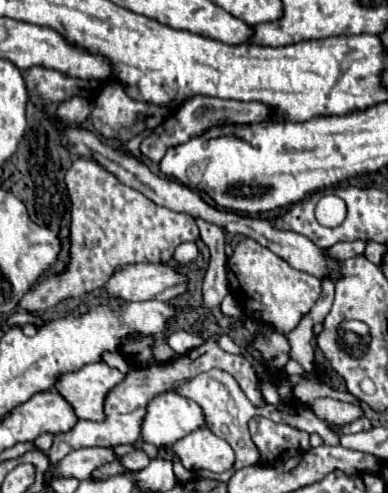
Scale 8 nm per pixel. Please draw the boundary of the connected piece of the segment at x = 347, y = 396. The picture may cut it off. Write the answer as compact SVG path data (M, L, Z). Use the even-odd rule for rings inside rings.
M301 380L293 388L293 396L295 396L295 400L299 400L303 404L309 404L315 398L321 398L321 396L331 396L331 398L337 398L341 402L349 402L349 404L355 404L355 406L361 404L351 392L341 392L341 390L331 388L331 386L323 384L323 382L311 382L311 380Z

